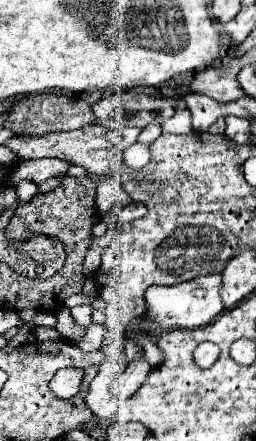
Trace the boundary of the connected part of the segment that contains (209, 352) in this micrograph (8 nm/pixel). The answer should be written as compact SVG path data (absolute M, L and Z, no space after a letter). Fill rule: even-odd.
M209 341L197 345L197 349L195 349L195 361L197 361L197 365L199 365L201 369L207 369L207 365L213 365L213 363L217 361L217 351L215 351L215 347L213 347Z

